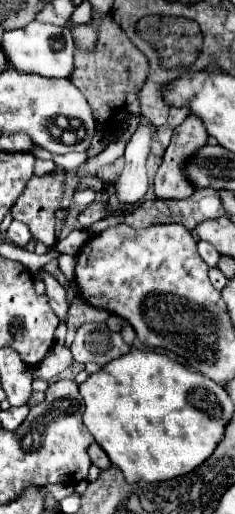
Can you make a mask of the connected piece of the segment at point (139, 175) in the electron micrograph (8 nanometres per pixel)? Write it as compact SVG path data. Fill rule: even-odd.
M139 116L139 126L129 138L125 146L125 168L121 172L119 182L115 184L117 196L123 204L137 204L143 200L147 192L147 172L145 172L145 160L151 152L151 126L143 116Z

